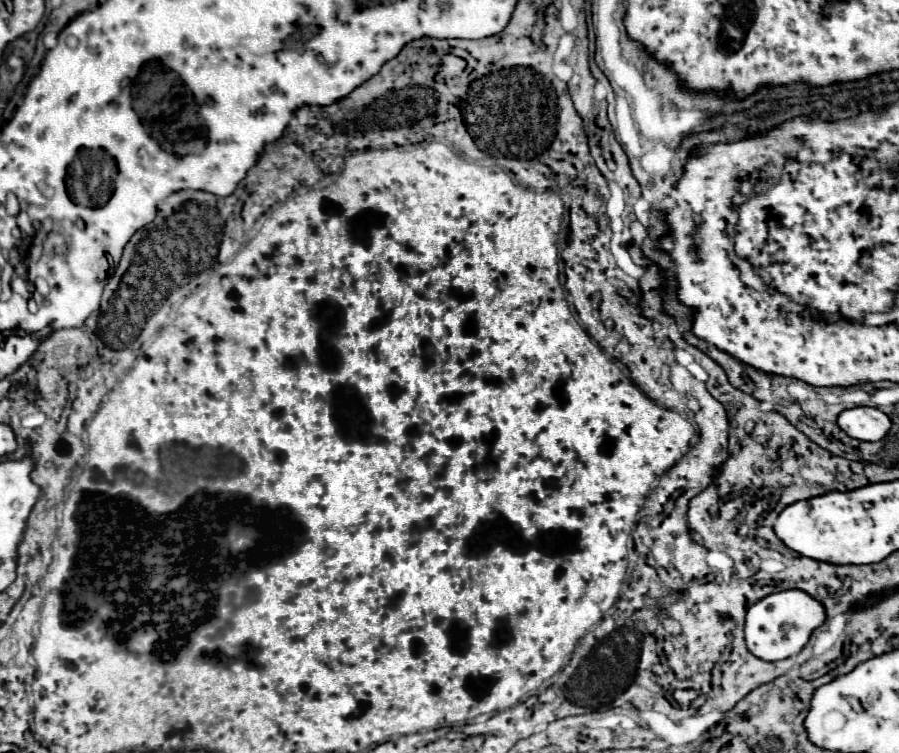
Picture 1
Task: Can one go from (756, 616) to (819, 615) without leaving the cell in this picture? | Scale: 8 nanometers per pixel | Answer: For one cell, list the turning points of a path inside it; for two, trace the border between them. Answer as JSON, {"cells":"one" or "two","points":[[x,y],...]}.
{"cells":"one","points":[[787,614]]}

